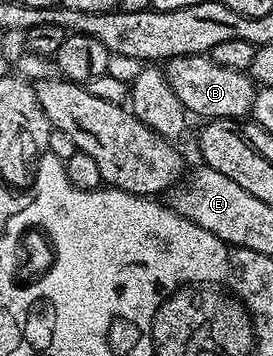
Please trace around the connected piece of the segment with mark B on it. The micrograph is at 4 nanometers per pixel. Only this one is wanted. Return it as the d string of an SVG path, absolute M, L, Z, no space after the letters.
M209 54L181 55L175 59L167 59L164 63L166 80L172 85L172 93L180 97L184 109L191 116L199 115L199 120L232 119L242 121L250 115L256 84L249 74L236 69L224 69L224 65L216 65Z

